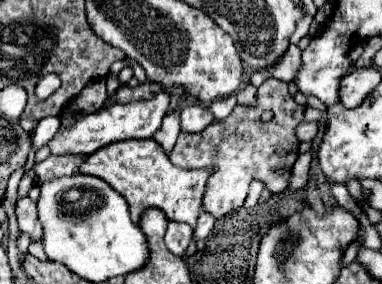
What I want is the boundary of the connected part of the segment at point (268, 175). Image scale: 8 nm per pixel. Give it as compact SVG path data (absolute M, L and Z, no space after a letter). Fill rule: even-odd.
M268 78L260 88L258 88L258 98L272 98L270 102L262 102L262 100L258 100L258 104L254 106L254 108L248 108L248 106L236 106L234 110L232 110L232 114L226 118L226 120L214 120L210 126L206 126L202 132L196 132L196 134L188 134L188 132L180 132L180 136L178 136L178 142L176 142L176 146L174 146L174 150L170 152L170 162L174 164L174 166L180 166L180 168L204 168L204 166L216 166L218 170L208 178L208 184L206 184L206 192L204 192L204 200L202 200L202 210L204 212L208 212L208 214L212 214L214 218L222 218L222 216L226 216L228 212L232 212L234 208L240 208L242 204L244 204L244 200L246 200L246 196L248 196L248 186L250 186L250 180L262 180L266 186L268 186L268 190L272 192L272 194L278 194L278 192L284 192L286 188L288 188L288 174L278 174L276 172L276 168L278 166L292 166L294 164L294 160L296 160L296 156L298 156L298 140L296 140L296 126L302 122L302 118L304 118L304 106L300 106L294 98L292 98L292 94L290 94L290 90L288 90L288 84L286 82L282 82L282 80L276 80L276 78ZM274 98L292 98L292 112L290 112L290 106L286 106L286 104L282 104L282 102L278 102L278 100L274 100ZM264 110L272 110L274 112L274 118L270 120L270 122L260 122L260 116L262 116L262 112Z

